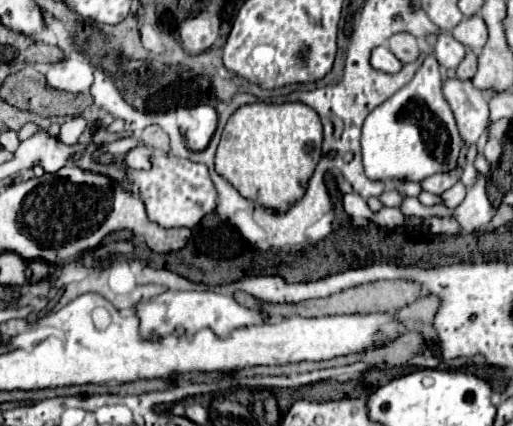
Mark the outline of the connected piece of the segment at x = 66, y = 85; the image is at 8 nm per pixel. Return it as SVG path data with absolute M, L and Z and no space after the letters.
M69 55L67 59L51 65L47 69L47 81L55 89L69 93L89 93L93 85L93 67L79 55Z

